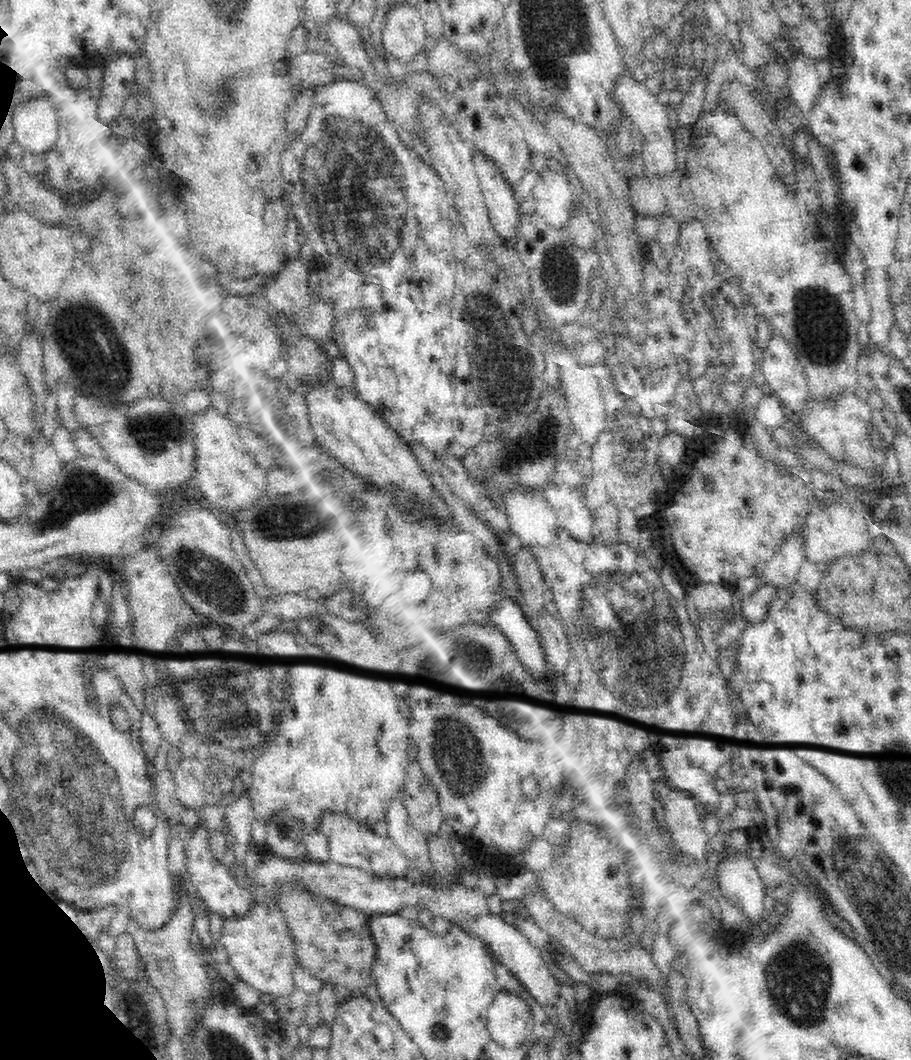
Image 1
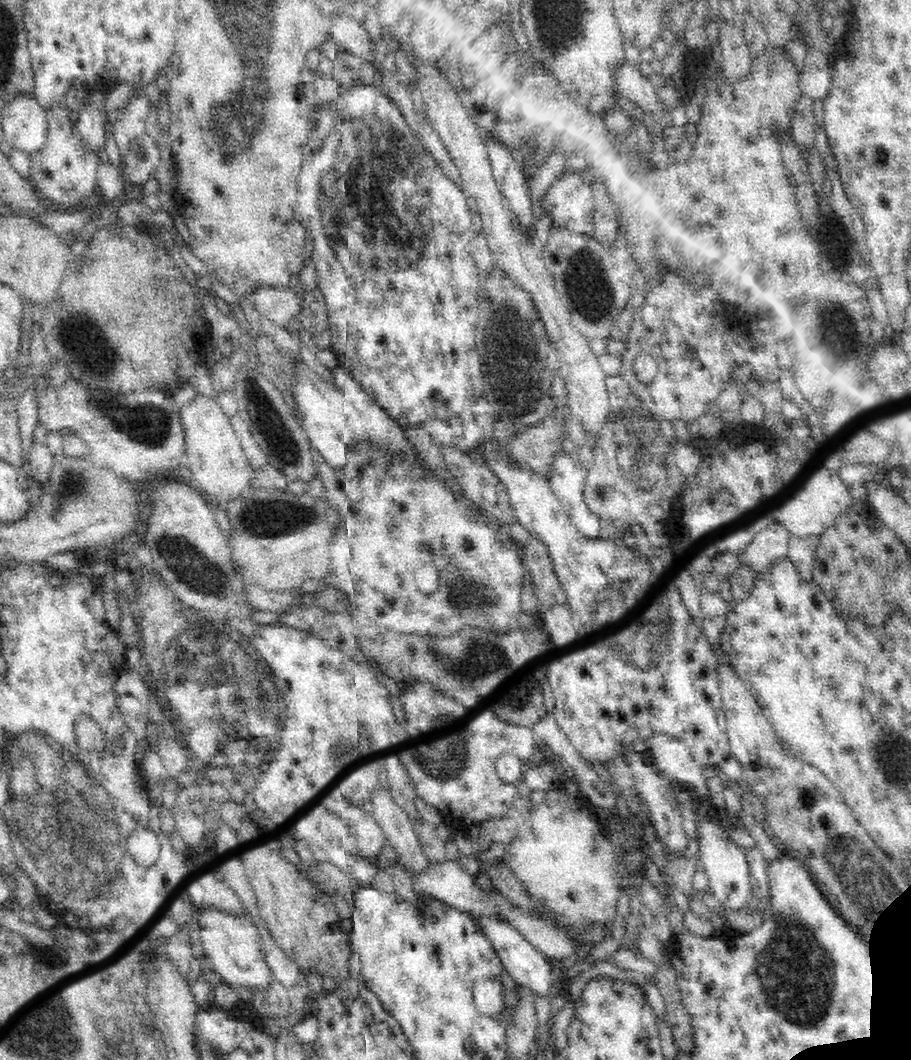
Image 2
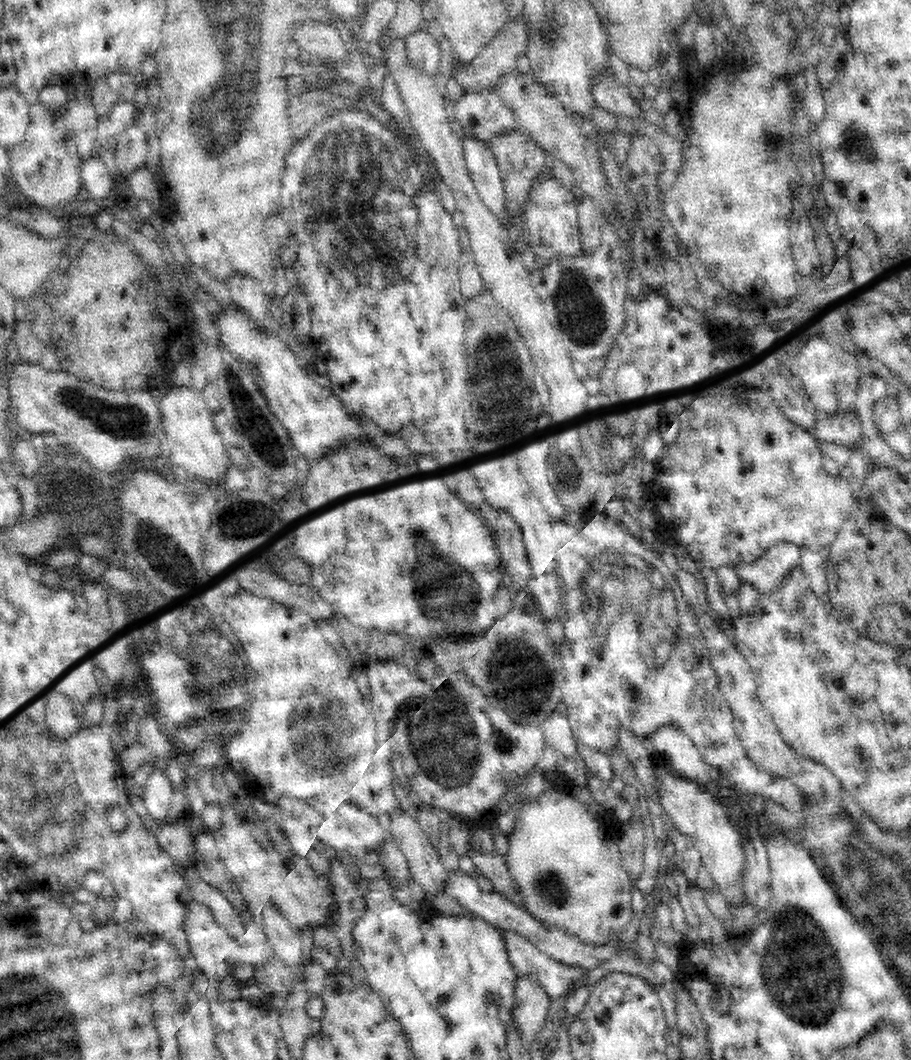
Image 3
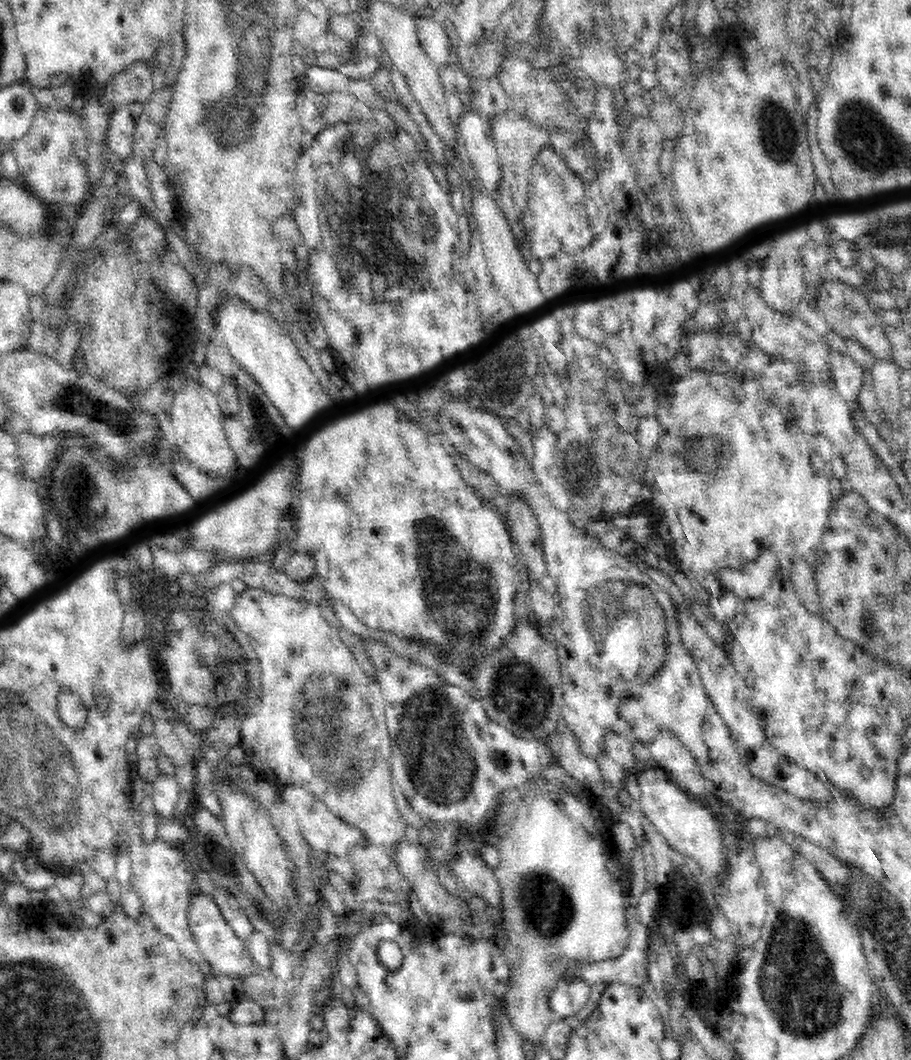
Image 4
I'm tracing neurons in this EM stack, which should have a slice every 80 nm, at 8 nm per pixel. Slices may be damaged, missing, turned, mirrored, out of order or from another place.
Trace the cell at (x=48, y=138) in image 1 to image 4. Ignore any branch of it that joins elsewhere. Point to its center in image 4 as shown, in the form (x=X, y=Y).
(x=9, y=116)

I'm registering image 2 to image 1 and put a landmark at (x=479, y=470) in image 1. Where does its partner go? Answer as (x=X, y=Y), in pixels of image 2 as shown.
(x=489, y=468)

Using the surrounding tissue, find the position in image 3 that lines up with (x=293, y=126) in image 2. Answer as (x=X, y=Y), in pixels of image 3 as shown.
(x=280, y=121)

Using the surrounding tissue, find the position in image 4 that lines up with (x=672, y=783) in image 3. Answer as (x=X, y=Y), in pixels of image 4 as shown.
(x=670, y=802)

